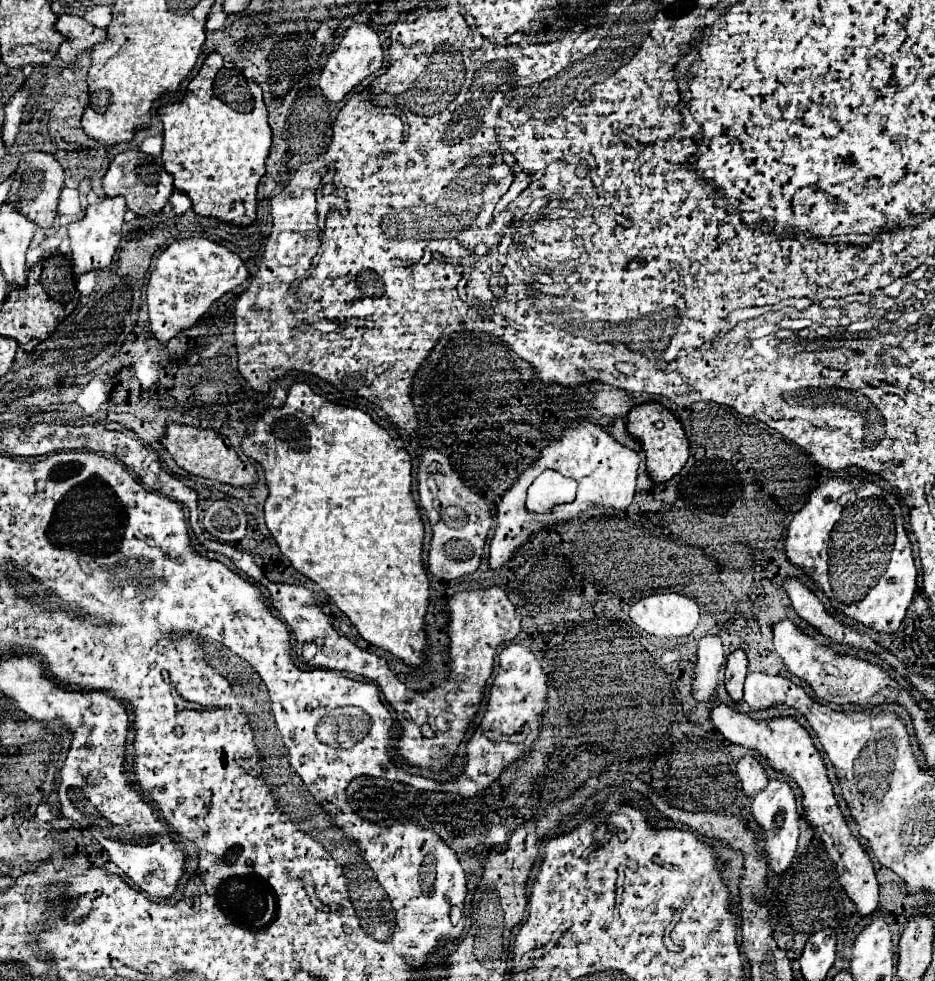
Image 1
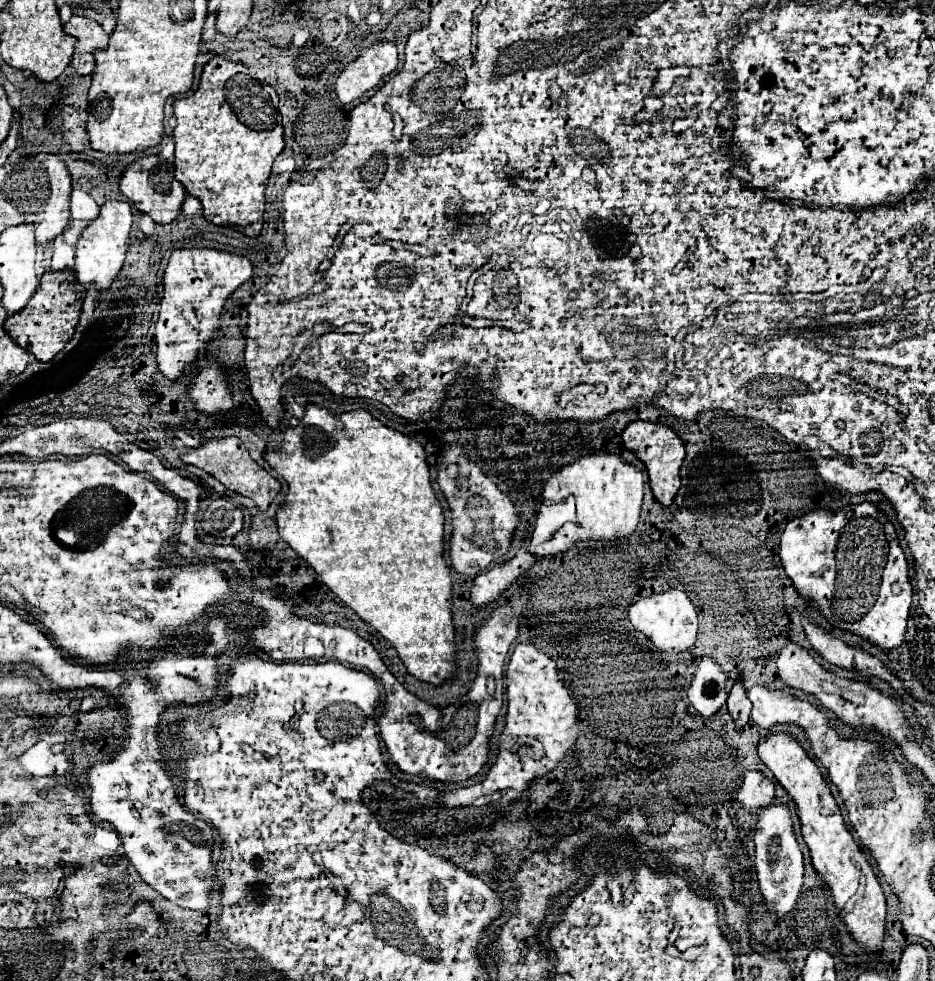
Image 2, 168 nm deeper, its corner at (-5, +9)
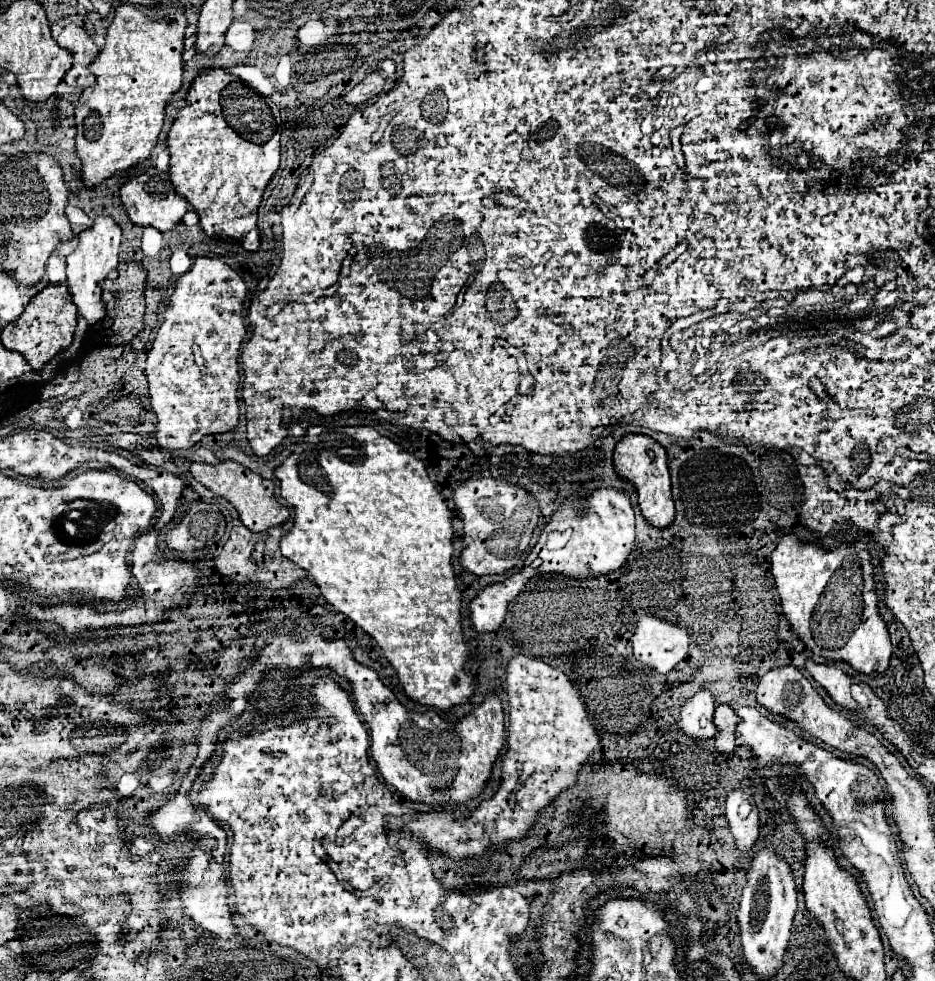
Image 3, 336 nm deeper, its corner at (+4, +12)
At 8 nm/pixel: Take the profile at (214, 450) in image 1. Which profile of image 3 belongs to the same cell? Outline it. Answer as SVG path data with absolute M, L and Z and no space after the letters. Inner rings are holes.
M218 460L212 466L210 464L204 464L204 462L196 462L190 472L208 490L212 490L214 494L226 498L240 512L242 524L246 528L254 530L254 532L264 532L266 528L270 528L274 524L282 524L288 518L286 506L282 506L274 498L274 482L262 478L260 474L244 468L242 464L238 464L234 460Z

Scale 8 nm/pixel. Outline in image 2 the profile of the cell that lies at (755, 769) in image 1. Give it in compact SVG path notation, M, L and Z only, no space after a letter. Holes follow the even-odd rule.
M749 771L737 793L737 801L751 813L757 813L759 809L767 807L773 799L775 799L773 783L763 773Z

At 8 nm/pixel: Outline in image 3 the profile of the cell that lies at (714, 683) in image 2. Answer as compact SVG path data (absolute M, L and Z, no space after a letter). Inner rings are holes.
M700 688L694 696L682 702L680 728L692 738L712 738L716 734L714 708L716 708L716 700L712 692Z

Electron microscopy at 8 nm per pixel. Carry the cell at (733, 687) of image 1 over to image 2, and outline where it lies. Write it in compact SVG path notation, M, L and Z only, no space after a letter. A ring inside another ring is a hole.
M737 681L729 693L729 699L727 699L727 711L729 715L733 717L737 729L743 729L749 721L749 713L751 713L751 701L747 699L745 695L745 689L743 689L743 683Z

